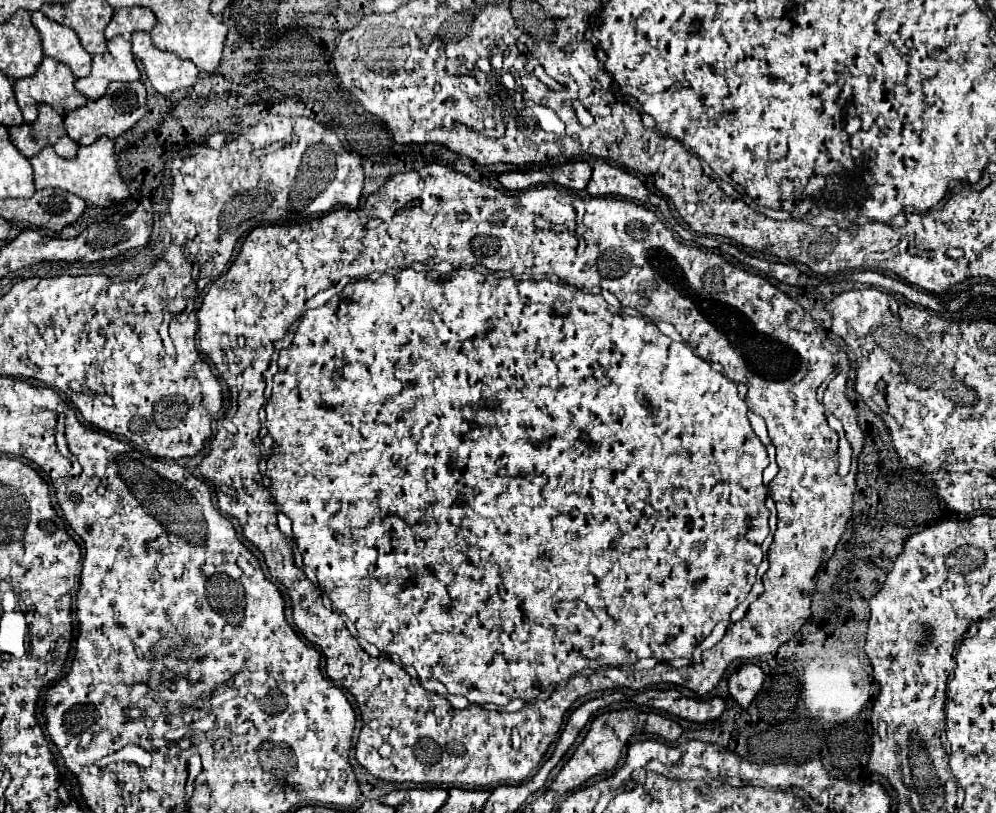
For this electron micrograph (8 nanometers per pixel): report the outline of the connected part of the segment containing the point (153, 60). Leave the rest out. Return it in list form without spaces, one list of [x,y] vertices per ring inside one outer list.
[[[137,31],[131,37],[133,53],[141,59],[145,73],[155,91],[161,95],[169,95],[177,89],[185,89],[195,85],[199,69],[189,59],[179,59],[179,55],[165,53],[153,47],[149,33]]]

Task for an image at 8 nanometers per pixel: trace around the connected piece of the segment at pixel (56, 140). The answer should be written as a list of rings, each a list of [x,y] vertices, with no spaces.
[[[43,103],[39,105],[39,117],[35,119],[35,123],[9,127],[9,139],[25,157],[37,155],[47,145],[51,145],[61,157],[75,157],[79,147],[65,133],[63,117]]]

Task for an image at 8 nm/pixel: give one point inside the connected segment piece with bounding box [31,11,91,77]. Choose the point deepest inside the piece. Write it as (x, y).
(60, 42)

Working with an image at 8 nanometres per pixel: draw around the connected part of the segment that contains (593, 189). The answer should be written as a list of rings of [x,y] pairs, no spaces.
[[[601,159],[593,165],[593,175],[587,183],[587,193],[593,197],[621,195],[633,201],[645,201],[649,195],[647,187],[641,183],[639,177]]]

